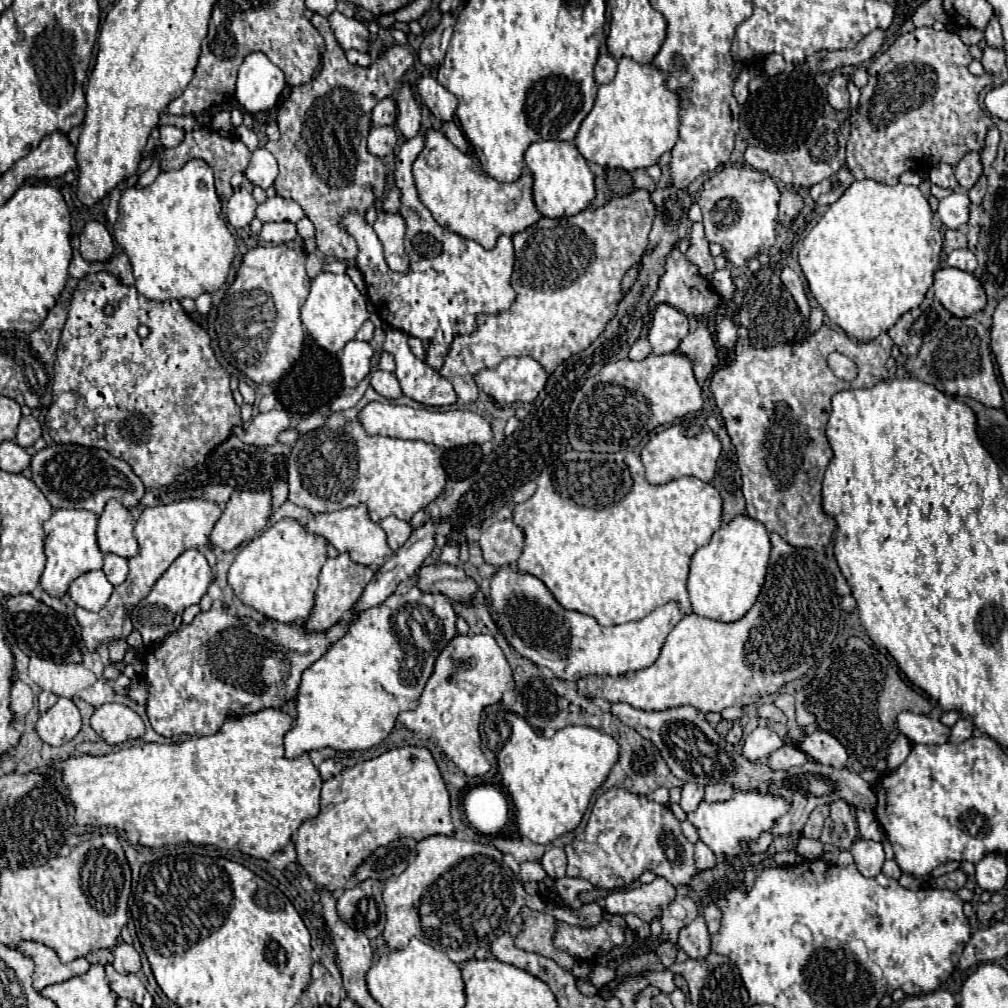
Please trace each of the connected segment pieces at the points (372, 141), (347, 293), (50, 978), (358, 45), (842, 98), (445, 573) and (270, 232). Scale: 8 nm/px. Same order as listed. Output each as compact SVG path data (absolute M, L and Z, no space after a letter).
M371 127L369 139L367 139L369 153L373 153L377 157L393 155L395 143L397 143L397 135L395 135L393 127Z
M319 273L311 281L311 293L301 309L301 319L315 343L329 353L337 353L345 347L347 341L355 337L359 327L369 319L365 295L355 287L351 277L345 275L333 275L333 273Z
M21 941L15 949L35 963L35 971L33 971L35 991L41 991L43 987L53 985L53 983L63 983L75 975L83 975L91 967L87 959L75 959L63 965L51 947L45 947L35 941Z
M335 11L329 15L329 23L337 35L337 41L343 49L357 49L361 53L367 53L371 49L369 41L369 29L357 19L349 19L343 13Z
M833 73L829 79L829 103L833 109L849 109L849 91L847 91L847 79L841 73Z
M427 565L421 569L417 585L423 591L441 591L451 601L471 601L477 585L463 573L461 567L453 565Z
M289 221L283 223L263 223L261 229L261 239L265 243L289 243L297 237L295 225Z

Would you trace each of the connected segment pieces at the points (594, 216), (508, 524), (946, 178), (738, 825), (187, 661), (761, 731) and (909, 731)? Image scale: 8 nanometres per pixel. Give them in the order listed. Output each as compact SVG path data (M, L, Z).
M637 189L625 197L611 199L599 209L563 217L563 221L541 217L535 225L515 233L513 305L501 313L477 315L477 329L471 335L453 339L439 369L453 383L459 401L463 405L475 403L479 397L475 375L485 367L497 367L505 357L529 355L553 373L569 355L589 347L601 335L613 311L617 311L617 299L623 295L621 279L645 253L653 215L649 193Z
M513 519L495 521L479 539L483 557L489 565L501 567L505 563L515 563L523 551L525 535L513 523Z
M939 163L931 169L929 173L929 179L933 185L939 185L939 187L945 187L945 189L957 189L957 179L953 175L953 167L947 165L947 163Z
M735 791L735 795L723 803L701 801L695 811L687 813L687 819L697 827L699 839L705 845L709 845L715 855L737 857L741 853L749 853L749 841L755 839L759 833L769 831L777 821L777 817L785 815L787 811L789 811L789 801L781 797L763 795L759 791L753 791L753 793Z
M213 603L209 611L199 613L191 625L183 625L171 635L163 639L163 643L155 649L147 651L145 657L145 679L149 683L149 699L147 699L147 715L153 729L163 737L179 737L179 735L213 735L219 731L221 723L233 715L257 713L267 707L281 707L285 703L281 695L281 681L289 673L289 663L285 653L289 649L297 653L315 653L319 659L325 653L325 647L333 643L333 639L341 639L345 635L347 625L333 625L323 633L307 633L301 625L283 625L279 621L255 621L247 617L231 615L225 605Z
M755 727L743 743L743 755L751 761L759 761L759 759L767 759L773 751L777 751L779 747L783 747L785 741L769 727Z
M903 711L897 715L897 727L911 743L923 743L923 745L941 745L949 739L951 731L941 721L911 711Z

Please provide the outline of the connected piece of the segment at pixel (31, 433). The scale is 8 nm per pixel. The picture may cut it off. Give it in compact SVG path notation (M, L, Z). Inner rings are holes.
M21 417L19 429L17 429L17 443L21 447L33 447L33 443L41 437L41 425L35 417Z

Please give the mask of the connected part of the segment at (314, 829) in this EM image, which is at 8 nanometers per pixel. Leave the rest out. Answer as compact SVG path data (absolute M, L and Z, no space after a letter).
M399 747L391 749L375 759L363 761L355 767L343 769L337 777L329 779L321 787L321 811L317 817L307 819L297 829L293 842L297 861L309 879L323 891L345 889L347 881L355 875L357 867L381 845L389 845L401 837L413 837L417 841L431 835L453 837L453 825L449 815L449 793L441 779L439 767L425 747Z

